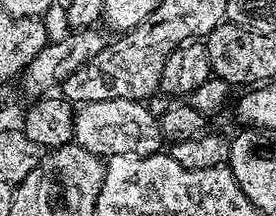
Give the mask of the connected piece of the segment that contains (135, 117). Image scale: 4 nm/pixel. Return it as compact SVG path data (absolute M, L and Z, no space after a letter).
M101 100L85 102L75 110L74 145L100 156L125 154L144 158L160 153L165 139L160 134L159 118L147 111L142 102L133 100Z

